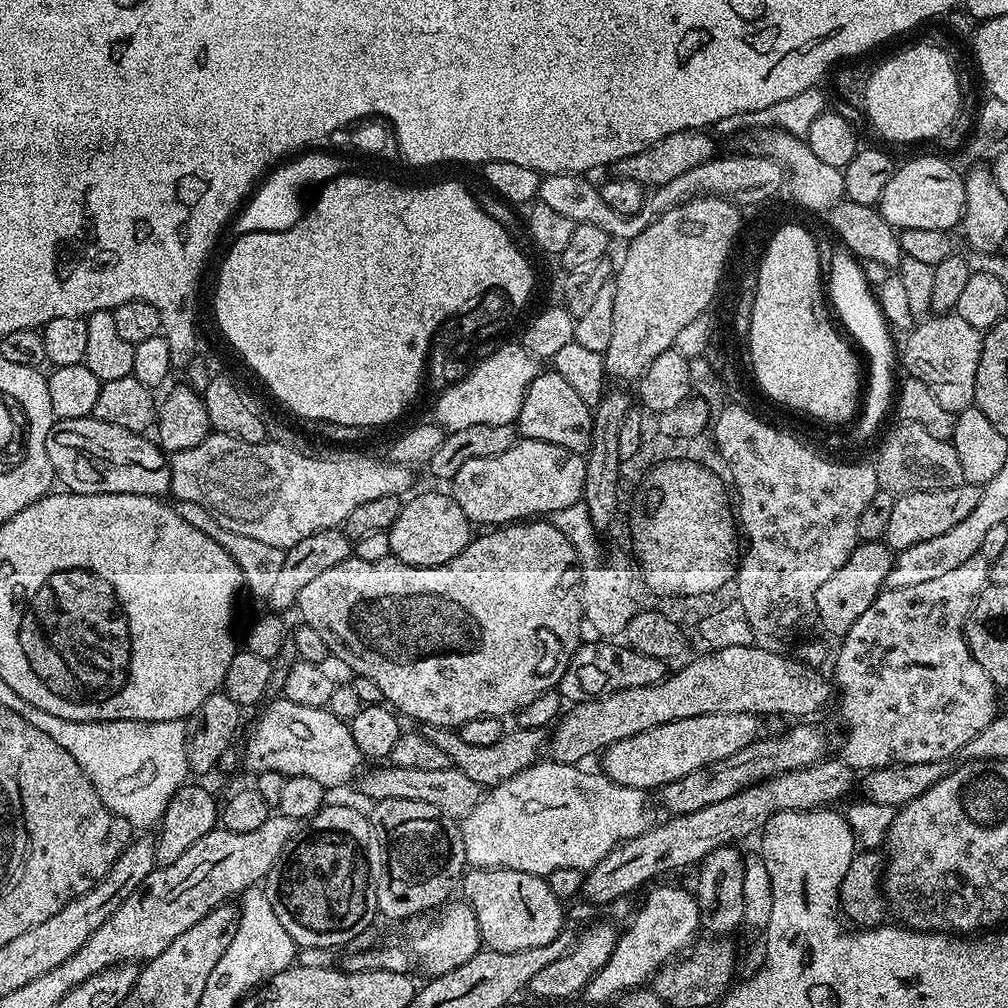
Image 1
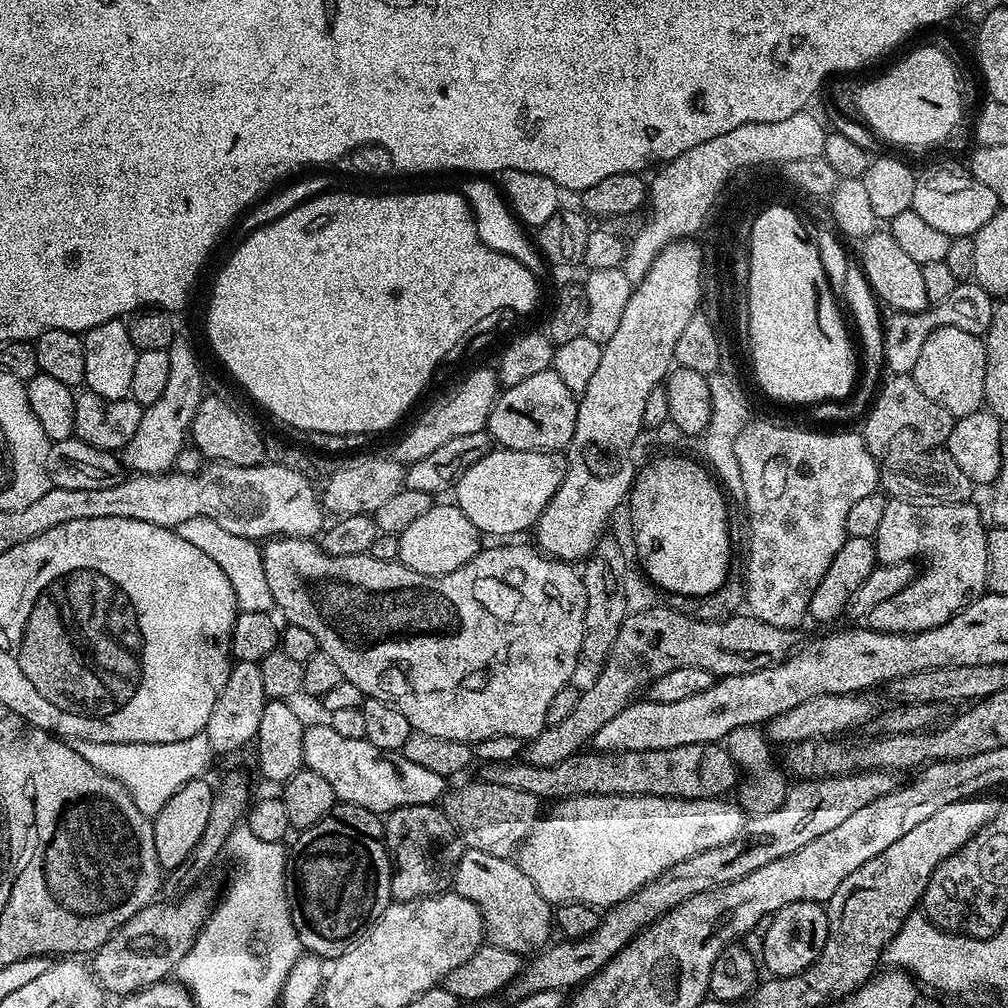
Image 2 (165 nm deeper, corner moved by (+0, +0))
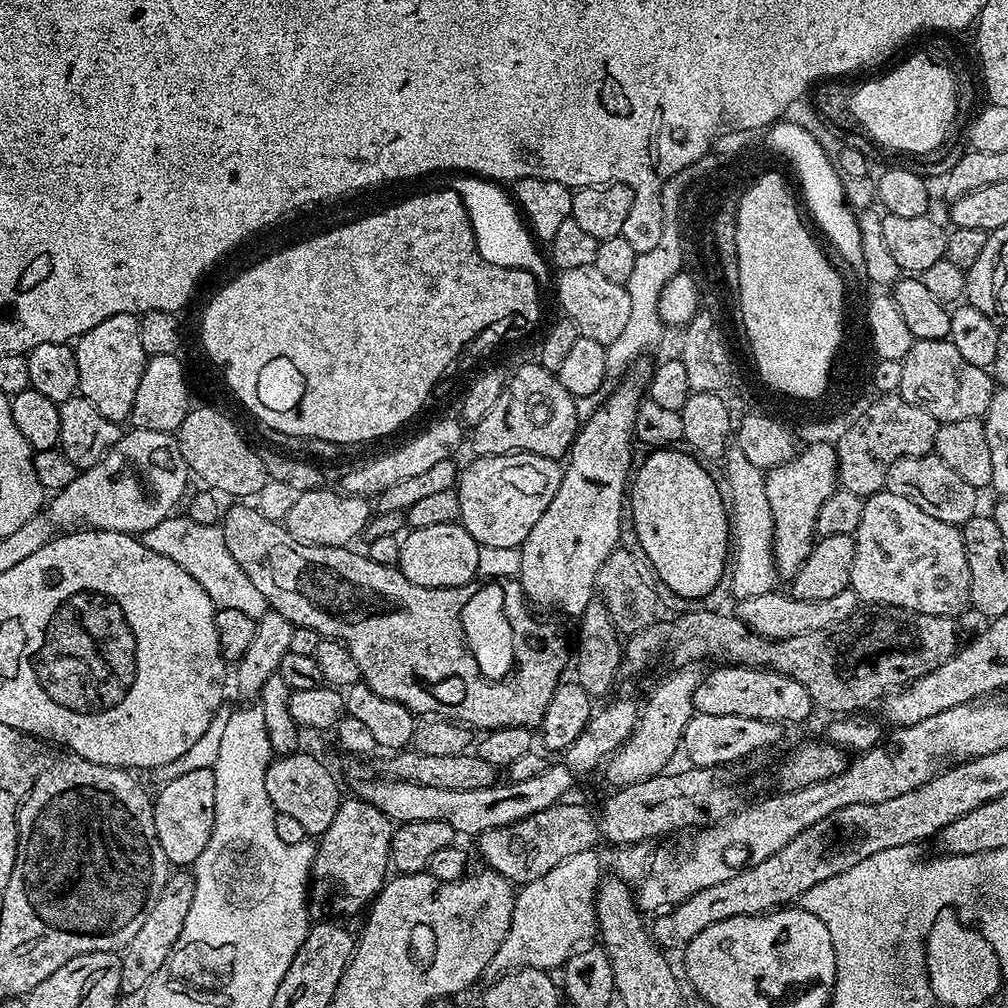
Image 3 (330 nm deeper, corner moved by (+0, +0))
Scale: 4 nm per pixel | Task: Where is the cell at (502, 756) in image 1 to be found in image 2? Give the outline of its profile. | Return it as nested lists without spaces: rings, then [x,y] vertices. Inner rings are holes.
[[[667,606],[635,612],[625,616],[618,630],[618,638],[614,638],[612,652],[599,669],[600,677],[588,689],[585,687],[581,691],[574,711],[563,722],[542,729],[536,739],[527,745],[527,763],[536,768],[554,766],[587,749],[594,734],[598,734],[598,730],[602,730],[610,718],[622,714],[625,706],[633,703],[638,694],[662,678],[662,674],[670,674],[670,670],[698,666],[698,670],[710,670],[716,678],[750,674],[754,670],[780,664],[792,655],[798,644],[797,633],[793,629],[770,626],[770,622],[762,622],[751,614],[702,620],[688,617]]]

